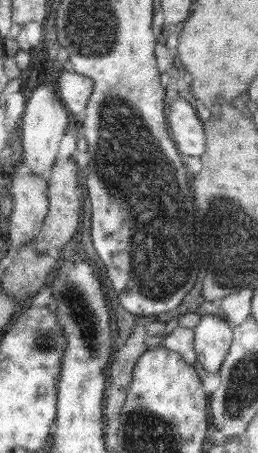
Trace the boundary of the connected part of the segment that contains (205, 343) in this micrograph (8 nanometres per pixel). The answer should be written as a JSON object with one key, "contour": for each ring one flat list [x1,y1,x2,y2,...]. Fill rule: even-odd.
{"contour":[[214,312,210,315,203,313,193,332,193,346,199,362,206,371,215,374,228,355,233,340,233,326]]}

